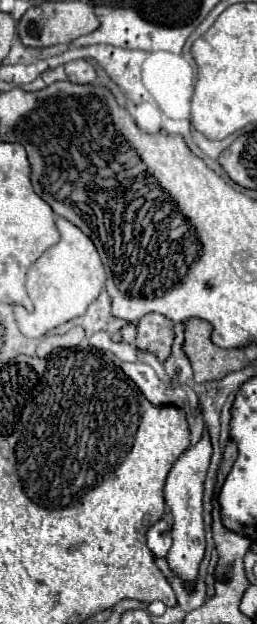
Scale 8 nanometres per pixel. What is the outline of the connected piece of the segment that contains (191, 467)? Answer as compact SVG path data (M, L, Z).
M204 432L204 438L190 450L186 450L176 464L172 466L168 478L166 478L166 488L164 488L164 498L166 504L174 516L172 524L172 548L166 556L168 566L176 578L182 578L188 590L196 586L198 580L198 566L204 558L204 522L202 522L202 492L204 492L204 478L206 470L210 464L212 456L212 446L208 440L208 434Z

